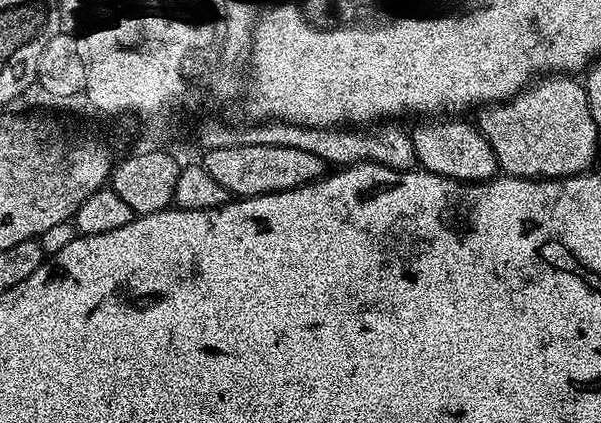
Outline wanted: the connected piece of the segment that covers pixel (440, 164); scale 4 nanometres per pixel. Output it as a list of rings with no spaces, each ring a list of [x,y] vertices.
[[[425,119],[417,123],[414,129],[411,129],[417,165],[428,173],[443,175],[449,181],[472,183],[493,180],[494,177],[498,176],[499,170],[495,159],[495,151],[491,151],[491,143],[487,143],[487,139],[481,134],[476,124],[469,122],[468,125],[467,122],[461,120],[465,119]]]

